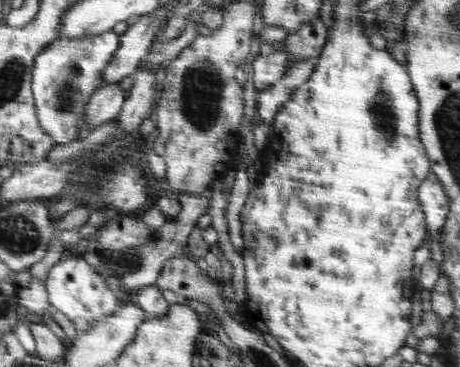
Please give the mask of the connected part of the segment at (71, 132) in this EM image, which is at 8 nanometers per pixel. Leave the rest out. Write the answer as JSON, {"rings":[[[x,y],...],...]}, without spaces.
{"rings":[[[110,30],[102,34],[88,35],[82,39],[56,39],[36,56],[31,78],[34,108],[36,108],[40,128],[44,130],[44,134],[50,136],[54,147],[72,144],[88,133],[78,133],[78,126],[82,126],[82,122],[84,122],[84,108],[88,104],[88,98],[101,87],[101,73],[104,72],[104,68],[116,53],[118,46],[120,46],[120,38],[114,31]]]}

